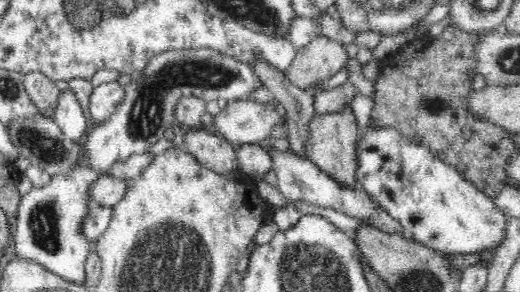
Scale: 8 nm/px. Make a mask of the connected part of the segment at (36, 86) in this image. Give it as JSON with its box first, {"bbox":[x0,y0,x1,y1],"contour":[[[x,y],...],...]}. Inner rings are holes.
{"bbox":[22,71,60,118],"contour":[[[27,71],[22,74],[22,77],[25,89],[27,89],[29,97],[35,102],[35,106],[43,111],[43,116],[51,118],[60,93],[53,79],[39,71]]]}

